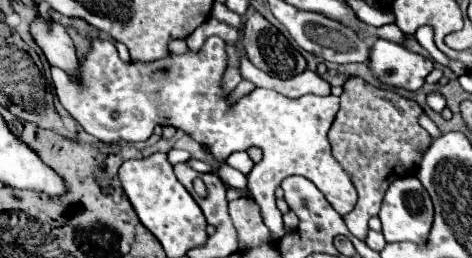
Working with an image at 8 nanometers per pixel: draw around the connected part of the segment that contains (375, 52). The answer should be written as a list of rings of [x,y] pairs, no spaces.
[[[378,39],[374,43],[368,65],[382,83],[408,91],[420,89],[428,73],[434,69],[434,63],[430,59],[386,39]]]

